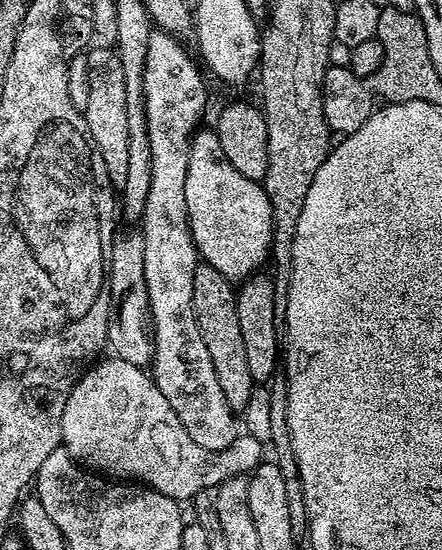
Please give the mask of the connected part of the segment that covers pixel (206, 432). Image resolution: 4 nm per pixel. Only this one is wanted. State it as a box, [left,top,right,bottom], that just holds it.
[141,29,237,451]

